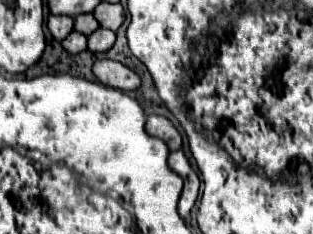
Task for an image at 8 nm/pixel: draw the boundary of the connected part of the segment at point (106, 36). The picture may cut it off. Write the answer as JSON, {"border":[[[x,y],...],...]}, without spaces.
{"border":[[[98,28],[96,32],[92,32],[88,36],[88,50],[96,52],[96,54],[106,52],[114,46],[114,42],[116,42],[116,32],[106,30],[106,28]]]}

